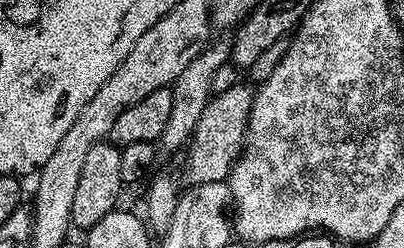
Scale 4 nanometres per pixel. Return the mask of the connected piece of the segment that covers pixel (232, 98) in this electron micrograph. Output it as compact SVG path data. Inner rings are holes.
M238 84L234 88L226 88L226 92L213 94L206 104L186 147L188 159L184 162L184 178L188 186L223 182L232 173L232 163L239 158L244 145L244 133L248 131L254 97L253 87L248 86Z

